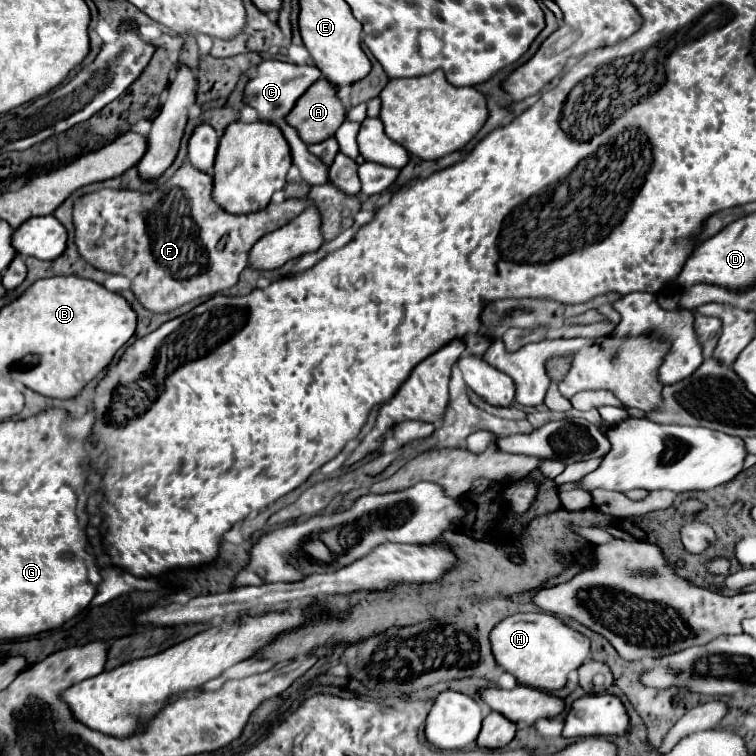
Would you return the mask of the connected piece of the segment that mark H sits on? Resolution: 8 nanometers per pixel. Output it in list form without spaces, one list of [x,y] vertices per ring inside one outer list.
[[[542,611],[505,617],[491,629],[489,643],[493,657],[497,657],[497,665],[503,671],[515,675],[517,683],[541,691],[561,689],[567,683],[567,673],[583,665],[589,657],[587,637],[561,623],[555,615]]]

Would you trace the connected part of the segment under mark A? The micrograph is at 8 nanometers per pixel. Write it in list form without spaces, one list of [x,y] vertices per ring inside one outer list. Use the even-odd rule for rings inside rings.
[[[321,79],[297,99],[297,105],[287,115],[287,123],[297,129],[307,145],[311,145],[333,137],[345,121],[345,113],[347,109],[335,97],[335,87]]]

